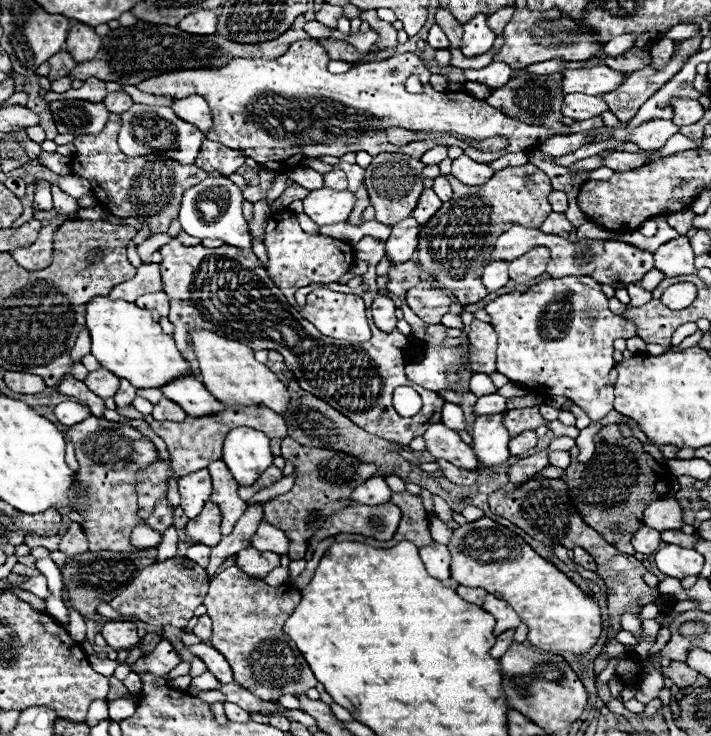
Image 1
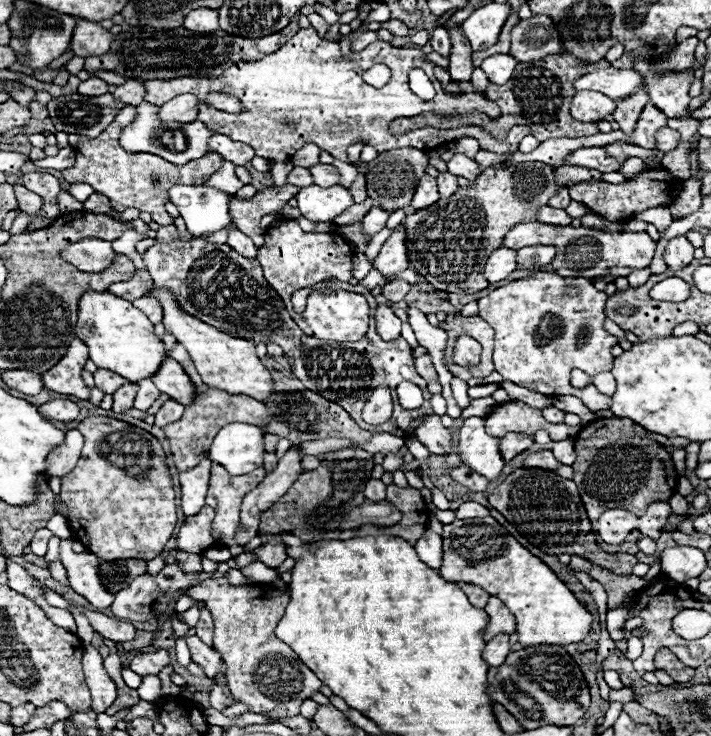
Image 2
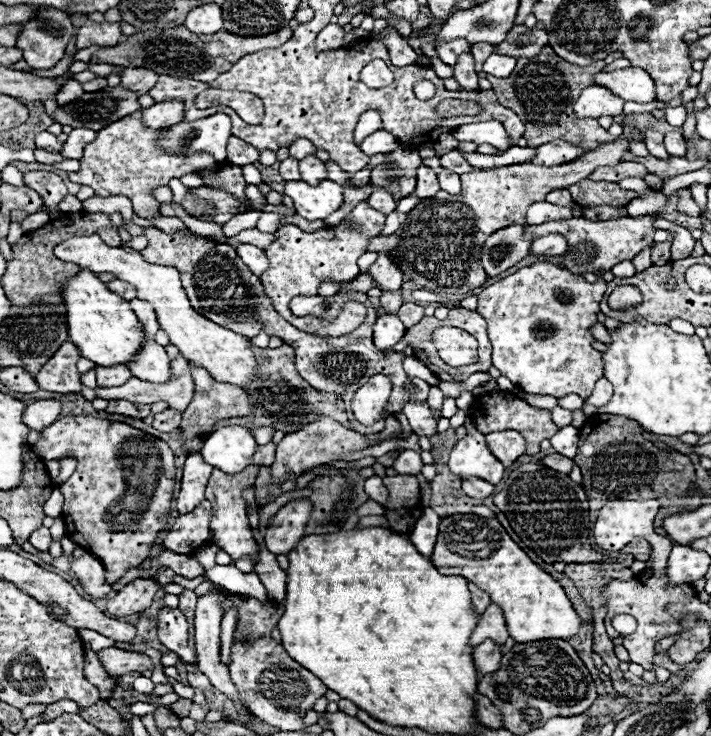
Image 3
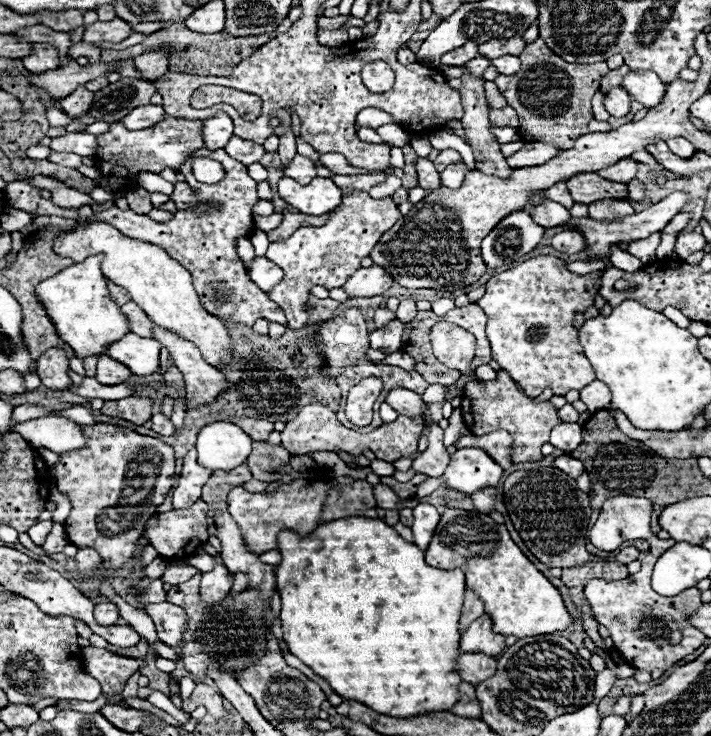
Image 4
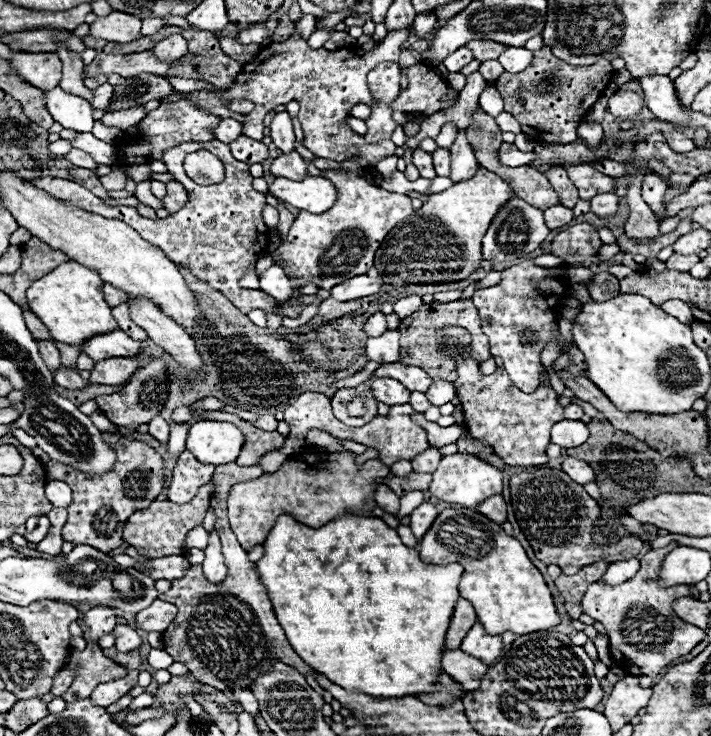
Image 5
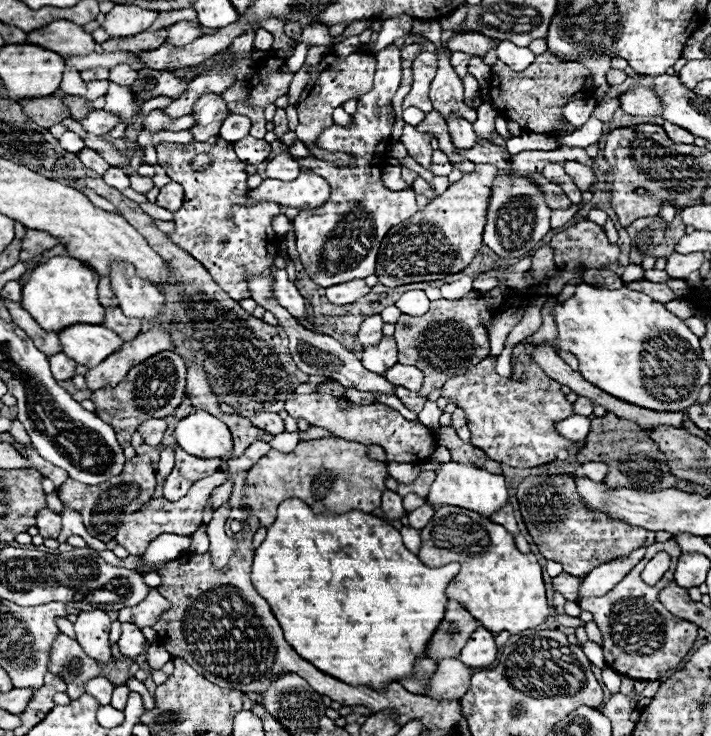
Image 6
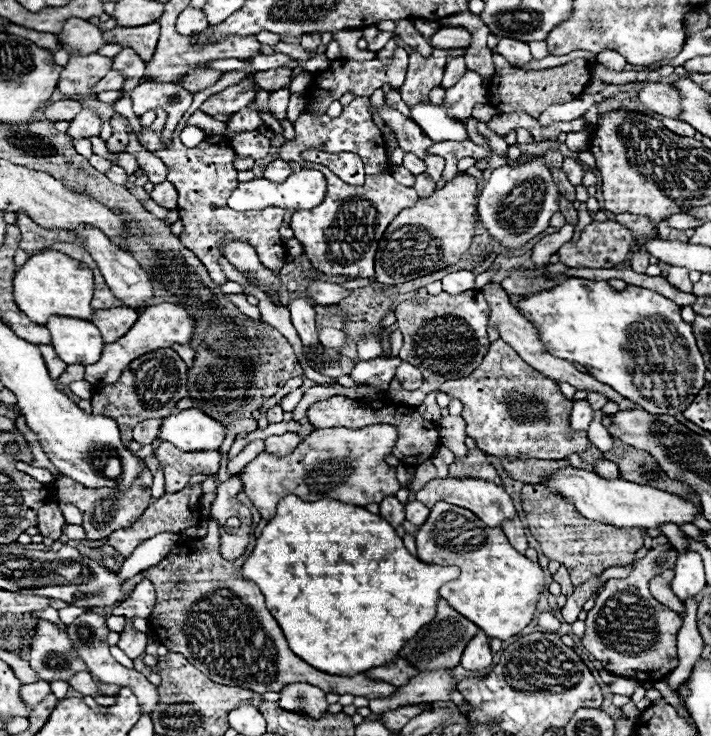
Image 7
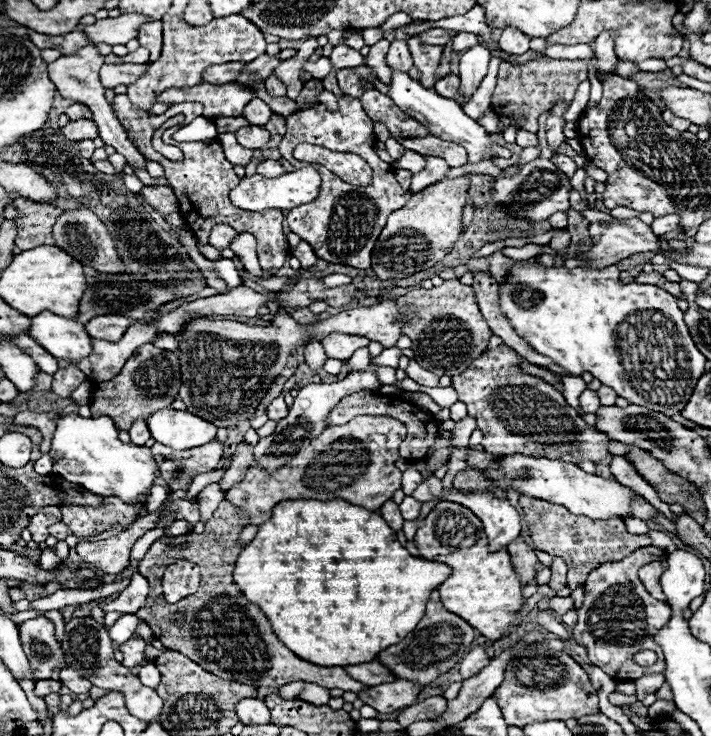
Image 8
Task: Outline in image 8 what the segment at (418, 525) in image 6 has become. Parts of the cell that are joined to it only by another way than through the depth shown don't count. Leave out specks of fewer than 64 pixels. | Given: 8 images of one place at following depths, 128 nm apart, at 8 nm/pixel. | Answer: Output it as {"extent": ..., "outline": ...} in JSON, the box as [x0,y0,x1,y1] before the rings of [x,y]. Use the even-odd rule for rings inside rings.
{"extent":[400,496,422,520],"outline":[[[406,496],[400,504],[400,512],[406,520],[416,520],[420,516],[420,510],[422,510],[422,504],[418,500],[414,500],[412,496]]]}

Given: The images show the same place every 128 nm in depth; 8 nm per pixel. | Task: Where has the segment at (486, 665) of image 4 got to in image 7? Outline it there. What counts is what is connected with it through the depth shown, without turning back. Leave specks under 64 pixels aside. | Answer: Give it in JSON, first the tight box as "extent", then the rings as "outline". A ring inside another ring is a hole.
{"extent":[368,670,456,714],"outline":[[[434,670],[422,672],[406,686],[400,686],[392,698],[370,700],[368,708],[374,714],[382,714],[386,710],[394,710],[406,704],[422,704],[422,702],[448,702],[450,692],[456,690],[456,682],[452,678],[452,670]]]}

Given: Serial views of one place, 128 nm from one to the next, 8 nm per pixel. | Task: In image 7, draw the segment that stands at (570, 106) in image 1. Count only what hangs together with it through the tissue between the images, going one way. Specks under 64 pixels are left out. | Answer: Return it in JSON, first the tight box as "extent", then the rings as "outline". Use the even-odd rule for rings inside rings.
{"extent":[638,82,680,118],"outline":[[[648,82],[638,92],[638,102],[644,104],[648,112],[662,114],[666,118],[676,118],[676,114],[680,114],[680,94],[672,84]]]}

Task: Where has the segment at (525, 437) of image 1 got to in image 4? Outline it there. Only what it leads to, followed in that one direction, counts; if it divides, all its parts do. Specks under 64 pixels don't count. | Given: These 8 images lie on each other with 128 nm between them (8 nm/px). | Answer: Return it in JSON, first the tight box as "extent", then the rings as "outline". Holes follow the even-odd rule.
{"extent":[456,430,514,468],"outline":[[[496,430],[496,432],[484,434],[484,436],[466,434],[464,438],[458,440],[456,446],[476,446],[476,448],[482,448],[502,468],[510,468],[512,466],[512,444],[514,444],[514,438],[506,430]]]}

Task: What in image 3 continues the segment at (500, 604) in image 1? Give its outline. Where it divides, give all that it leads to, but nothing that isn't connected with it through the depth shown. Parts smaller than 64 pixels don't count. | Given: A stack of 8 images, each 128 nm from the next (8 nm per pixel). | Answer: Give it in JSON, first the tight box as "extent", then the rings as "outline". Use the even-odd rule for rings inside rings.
{"extent":[470,604,508,646],"outline":[[[490,604],[488,610],[480,616],[480,624],[476,626],[476,630],[472,632],[472,638],[470,638],[470,644],[472,646],[478,646],[480,642],[484,640],[494,640],[494,642],[500,642],[500,646],[506,642],[508,638],[508,630],[506,630],[506,620],[504,620],[504,614],[500,610],[500,606],[496,604]]]}

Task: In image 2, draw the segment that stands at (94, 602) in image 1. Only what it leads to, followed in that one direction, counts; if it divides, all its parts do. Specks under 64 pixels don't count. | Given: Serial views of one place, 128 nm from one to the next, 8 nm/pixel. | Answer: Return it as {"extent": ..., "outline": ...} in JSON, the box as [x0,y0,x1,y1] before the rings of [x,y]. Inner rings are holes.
{"extent":[100,558,146,594],"outline":[[[126,558],[126,560],[100,560],[100,578],[102,578],[102,586],[110,592],[116,594],[120,592],[124,586],[128,586],[128,582],[132,582],[136,576],[146,572],[146,560],[138,560],[138,558]]]}

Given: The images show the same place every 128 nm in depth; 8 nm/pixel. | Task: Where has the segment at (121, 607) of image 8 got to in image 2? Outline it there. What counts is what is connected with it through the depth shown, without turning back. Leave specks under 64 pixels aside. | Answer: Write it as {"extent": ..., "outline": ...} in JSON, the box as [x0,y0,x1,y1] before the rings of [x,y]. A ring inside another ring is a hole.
{"extent":[186,636,222,678],"outline":[[[190,636],[190,638],[186,638],[186,642],[188,642],[188,648],[192,652],[192,660],[204,668],[208,678],[216,678],[222,672],[220,652],[216,652],[214,648],[200,642],[198,636]]]}

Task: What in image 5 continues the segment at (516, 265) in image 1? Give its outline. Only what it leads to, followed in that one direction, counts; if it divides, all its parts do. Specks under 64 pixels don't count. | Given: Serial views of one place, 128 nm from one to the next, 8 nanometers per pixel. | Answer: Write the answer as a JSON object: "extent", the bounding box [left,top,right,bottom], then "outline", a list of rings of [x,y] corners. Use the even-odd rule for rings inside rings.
{"extent":[552,224,600,266],"outline":[[[576,224],[554,238],[552,254],[562,258],[566,266],[574,266],[584,262],[588,256],[594,256],[600,246],[598,232],[590,224]]]}

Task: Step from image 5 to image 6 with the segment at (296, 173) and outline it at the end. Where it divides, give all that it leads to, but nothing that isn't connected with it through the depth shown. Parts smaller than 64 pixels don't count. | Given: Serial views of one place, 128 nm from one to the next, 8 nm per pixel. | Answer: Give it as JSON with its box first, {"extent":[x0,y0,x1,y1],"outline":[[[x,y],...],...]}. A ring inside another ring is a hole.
{"extent":[266,154,300,180],"outline":[[[278,154],[268,162],[266,174],[276,180],[292,180],[300,174],[300,164],[290,154]]]}

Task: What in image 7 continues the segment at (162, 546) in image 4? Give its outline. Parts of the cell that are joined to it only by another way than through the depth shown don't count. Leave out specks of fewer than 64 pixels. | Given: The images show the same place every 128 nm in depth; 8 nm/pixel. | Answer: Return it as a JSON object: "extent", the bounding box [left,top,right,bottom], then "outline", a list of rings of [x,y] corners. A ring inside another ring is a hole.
{"extent":[108,482,202,558],"outline":[[[202,482],[194,484],[194,486],[188,486],[184,488],[182,492],[176,492],[176,494],[164,494],[162,498],[154,500],[146,512],[130,526],[130,528],[122,528],[122,530],[116,530],[114,534],[108,536],[108,544],[112,548],[116,548],[124,558],[128,558],[134,548],[138,544],[142,544],[144,540],[155,536],[162,532],[172,532],[182,534],[186,528],[190,526],[196,526],[198,524],[198,516],[200,516],[200,498],[202,498]]]}

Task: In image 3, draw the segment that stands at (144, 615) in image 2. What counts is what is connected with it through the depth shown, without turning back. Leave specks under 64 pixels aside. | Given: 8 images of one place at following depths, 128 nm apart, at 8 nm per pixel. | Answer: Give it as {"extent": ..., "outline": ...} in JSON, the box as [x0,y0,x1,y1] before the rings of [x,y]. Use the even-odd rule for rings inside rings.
{"extent":[108,578,158,616],"outline":[[[136,578],[126,584],[114,598],[108,600],[108,612],[112,616],[132,616],[144,612],[152,606],[154,596],[158,592],[158,584],[148,578]]]}

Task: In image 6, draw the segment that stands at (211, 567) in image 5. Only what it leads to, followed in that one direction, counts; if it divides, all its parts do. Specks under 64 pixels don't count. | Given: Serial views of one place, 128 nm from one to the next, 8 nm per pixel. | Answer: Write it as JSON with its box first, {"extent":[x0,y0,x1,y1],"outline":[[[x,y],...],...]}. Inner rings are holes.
{"extent":[206,504,236,570],"outline":[[[224,504],[222,508],[218,508],[218,510],[214,512],[208,528],[206,528],[206,534],[208,534],[208,538],[210,538],[210,550],[208,550],[208,552],[210,552],[210,556],[212,556],[214,568],[218,568],[218,570],[222,570],[222,568],[228,564],[232,552],[236,550],[236,540],[228,538],[226,532],[224,532],[224,524],[226,524],[228,512],[230,512],[228,504]]]}

